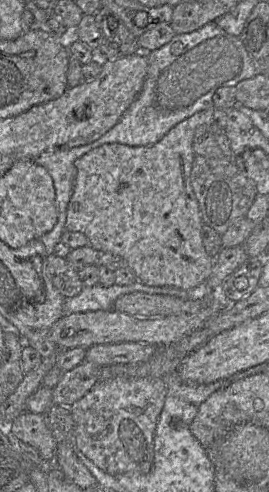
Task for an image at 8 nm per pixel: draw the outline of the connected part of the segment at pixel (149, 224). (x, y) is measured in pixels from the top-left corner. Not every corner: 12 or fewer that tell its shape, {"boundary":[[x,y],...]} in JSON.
{"boundary":[[198,126],[75,161],[65,230],[148,286],[201,289]]}

